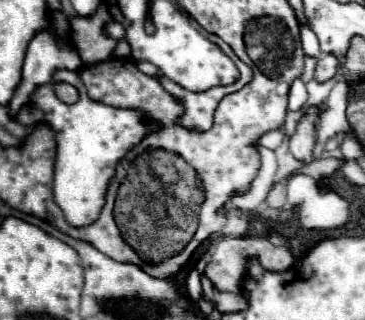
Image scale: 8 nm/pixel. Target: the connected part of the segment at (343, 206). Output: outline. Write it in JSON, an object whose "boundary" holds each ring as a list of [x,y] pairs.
{"boundary":[[[293,175],[287,185],[287,197],[297,207],[297,221],[303,229],[329,231],[349,219],[349,203],[333,191],[323,193],[313,177]]]}

